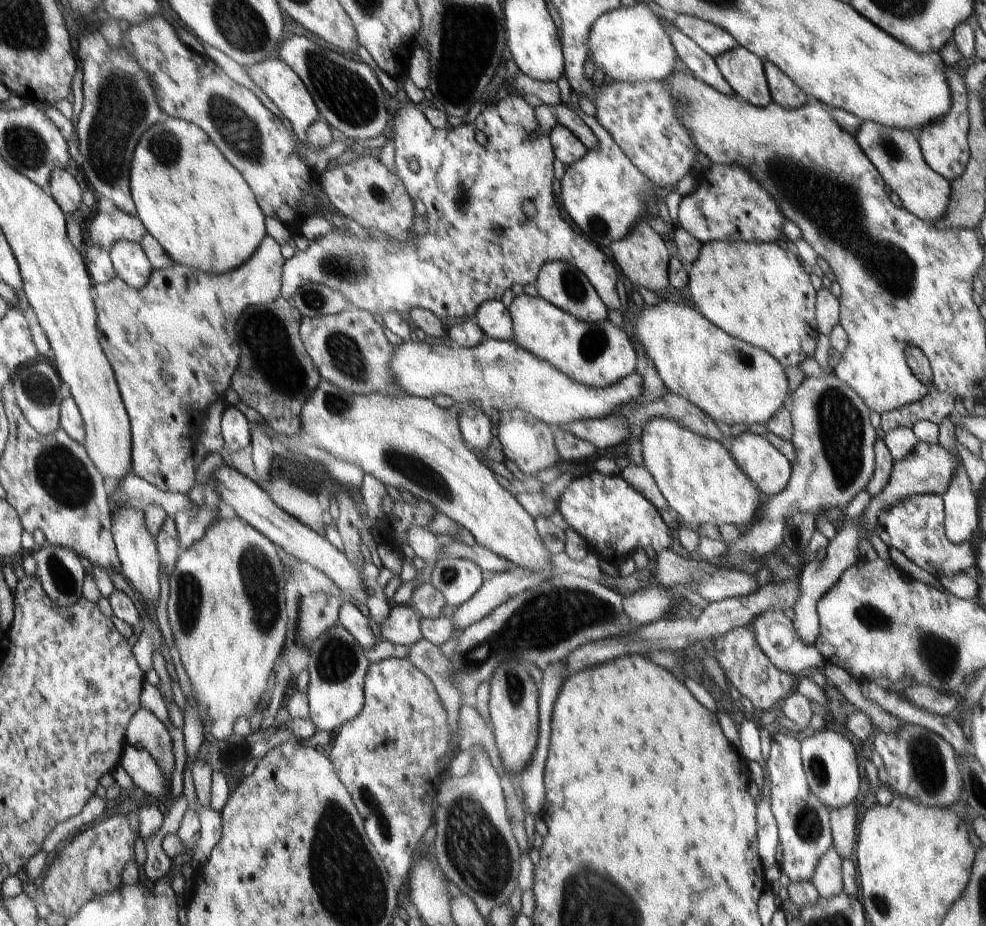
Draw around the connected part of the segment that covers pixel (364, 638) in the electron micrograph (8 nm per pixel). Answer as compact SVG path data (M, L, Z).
M342 601L339 606L339 624L356 640L364 650L373 648L380 640L374 636L369 620L361 610L350 602Z

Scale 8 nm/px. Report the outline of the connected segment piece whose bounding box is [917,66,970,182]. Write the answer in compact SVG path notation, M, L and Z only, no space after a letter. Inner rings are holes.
M947 66L945 76L951 91L951 112L948 112L948 115L943 120L931 123L924 129L921 129L920 134L917 136L926 164L928 164L928 166L930 166L930 168L939 176L952 182L952 180L956 180L956 178L959 178L964 173L964 170L970 161L970 152L967 142L967 135L969 132L969 117L967 110L968 92L964 87L963 77L956 74L950 66Z

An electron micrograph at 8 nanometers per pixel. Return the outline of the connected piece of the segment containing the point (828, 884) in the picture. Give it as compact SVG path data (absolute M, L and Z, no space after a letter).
M834 846L818 860L811 884L816 888L820 897L834 897L843 892L841 860Z

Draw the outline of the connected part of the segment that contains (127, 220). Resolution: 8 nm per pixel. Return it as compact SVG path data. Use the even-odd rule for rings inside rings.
M118 208L103 212L97 210L97 213L89 229L89 237L92 244L104 251L109 252L120 240L138 243L147 232L138 216L128 215Z

